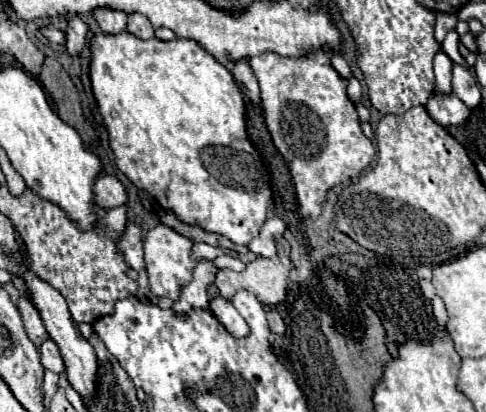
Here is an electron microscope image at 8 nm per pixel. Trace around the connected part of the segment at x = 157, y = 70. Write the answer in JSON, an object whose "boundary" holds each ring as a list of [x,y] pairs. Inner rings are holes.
{"boundary":[[[128,31],[118,35],[100,33],[90,39],[90,85],[98,113],[110,135],[116,167],[138,189],[148,191],[162,209],[174,211],[182,223],[224,235],[232,243],[248,245],[260,233],[268,217],[268,205],[272,203],[268,171],[248,141],[242,93],[230,71],[208,51],[192,39],[160,41],[154,37],[144,41],[132,37]],[[204,165],[224,165],[224,183]]]}

